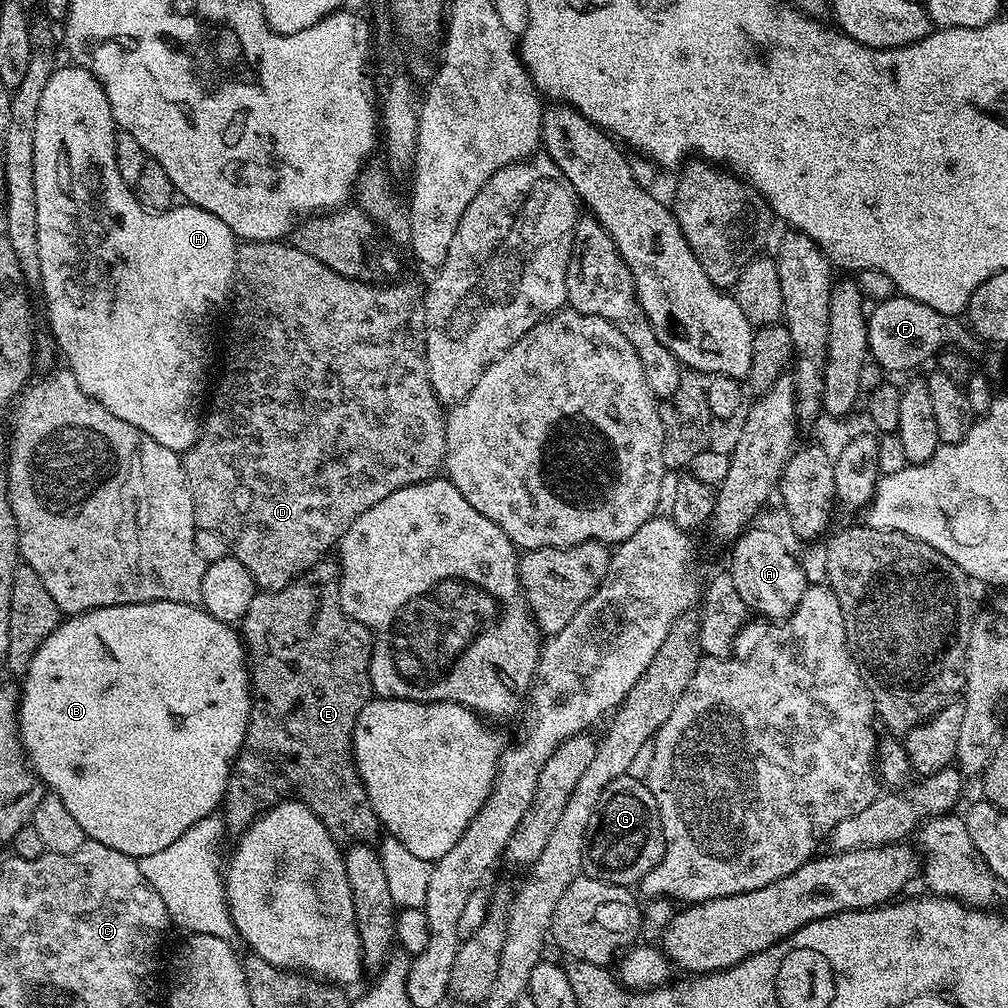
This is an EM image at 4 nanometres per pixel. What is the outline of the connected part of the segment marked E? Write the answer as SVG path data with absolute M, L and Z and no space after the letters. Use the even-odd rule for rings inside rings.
M324 558L320 563L313 564L311 568L300 573L286 587L277 592L257 591L254 599L250 602L250 610L246 610L244 619L239 621L238 631L243 639L246 649L246 659L250 665L250 699L252 705L248 711L248 725L244 741L240 747L240 755L232 763L232 773L228 779L228 785L224 791L222 801L222 815L224 823L229 829L243 830L271 810L281 800L291 797L298 800L311 810L326 826L326 830L332 839L341 846L347 846L357 842L375 841L376 831L381 831L382 825L379 818L374 814L370 806L370 798L366 794L366 786L356 769L356 760L352 756L352 735L358 714L373 699L374 693L370 682L370 670L372 669L372 631L362 626L354 618L350 618L340 605L340 582L338 579L338 564L335 559Z

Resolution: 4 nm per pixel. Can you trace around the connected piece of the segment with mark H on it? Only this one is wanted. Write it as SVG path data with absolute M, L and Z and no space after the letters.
M84 66L72 68L57 67L56 72L46 82L42 99L38 101L38 122L34 122L34 198L38 198L38 258L40 259L39 287L44 287L44 300L48 303L48 324L50 335L56 342L63 363L78 378L78 386L90 398L94 398L114 418L138 426L142 434L150 434L154 442L162 442L177 454L183 454L194 446L200 437L202 408L200 399L204 396L204 383L208 380L208 327L212 324L211 312L220 303L229 299L236 279L236 249L238 238L222 222L214 218L205 208L197 208L187 202L167 208L164 212L149 212L136 201L135 191L122 182L116 161L116 119L112 117L106 90L98 82L93 72Z

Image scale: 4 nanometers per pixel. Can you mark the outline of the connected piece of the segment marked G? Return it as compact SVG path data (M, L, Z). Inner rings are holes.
M628 775L614 778L614 782L602 790L602 798L586 830L583 875L611 884L636 886L663 857L664 831L654 794L650 794L644 780Z

